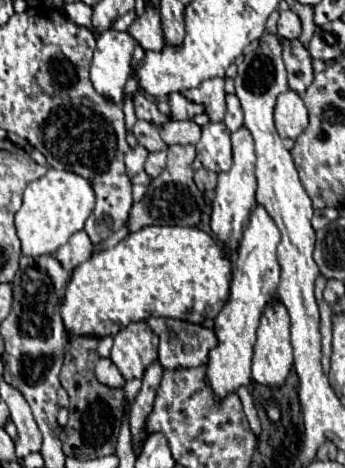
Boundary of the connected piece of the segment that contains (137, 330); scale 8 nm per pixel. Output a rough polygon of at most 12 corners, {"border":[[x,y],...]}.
{"border":[[147,322],[115,336],[111,360],[125,380],[141,378],[157,358]]}

